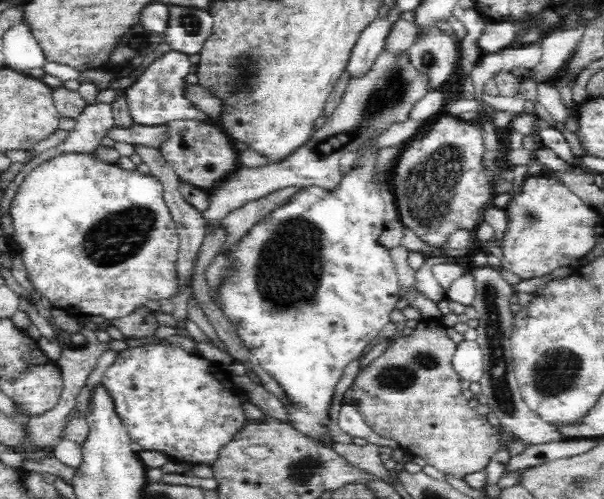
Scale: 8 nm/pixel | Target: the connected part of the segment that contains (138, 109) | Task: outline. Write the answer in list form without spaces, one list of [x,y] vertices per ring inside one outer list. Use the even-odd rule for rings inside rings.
[[[168,51],[161,57],[156,58],[151,65],[138,76],[137,80],[127,87],[126,98],[129,113],[134,125],[142,127],[156,127],[164,125],[170,120],[198,119],[210,122],[208,117],[194,110],[182,97],[184,77],[189,73],[191,63],[188,55]]]

